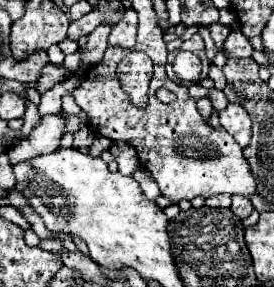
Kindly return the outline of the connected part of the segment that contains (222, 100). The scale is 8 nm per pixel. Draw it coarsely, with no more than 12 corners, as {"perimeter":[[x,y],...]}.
{"perimeter":[[219,89],[209,91],[213,111],[219,113],[227,107],[227,97]]}

